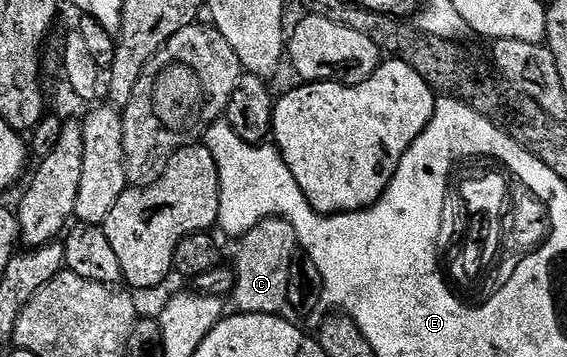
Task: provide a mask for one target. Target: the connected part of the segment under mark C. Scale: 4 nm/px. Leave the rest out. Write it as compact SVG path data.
M267 217L260 221L249 233L239 238L236 249L236 286L230 294L236 300L235 308L241 313L266 315L279 314L288 303L288 284L290 267L298 256L298 242L294 227L282 217Z

